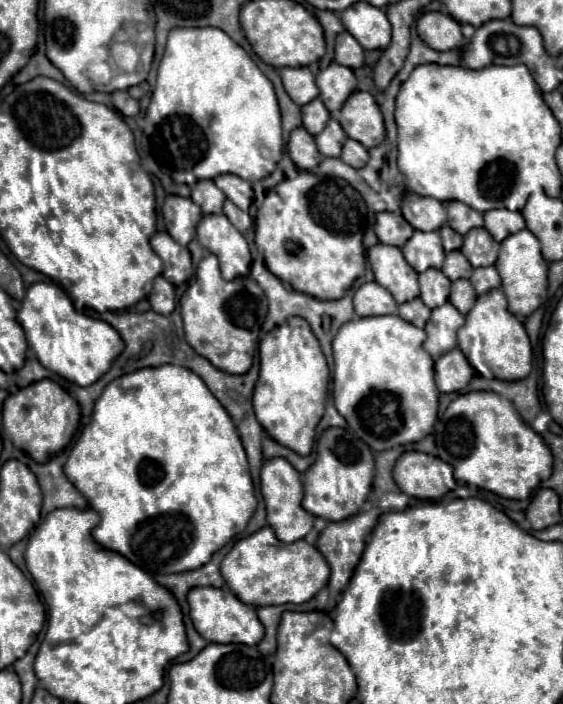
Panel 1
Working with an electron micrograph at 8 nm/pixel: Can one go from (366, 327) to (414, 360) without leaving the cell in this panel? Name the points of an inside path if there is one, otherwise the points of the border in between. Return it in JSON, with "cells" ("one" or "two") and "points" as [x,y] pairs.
{"cells":"one","points":[[380,334],[404,350]]}

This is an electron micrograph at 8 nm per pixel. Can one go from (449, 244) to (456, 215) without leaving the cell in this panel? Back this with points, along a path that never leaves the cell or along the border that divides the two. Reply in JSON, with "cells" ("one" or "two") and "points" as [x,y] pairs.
{"cells":"two","points":[[447,223],[449,226],[453,227],[453,230],[456,230],[459,234],[462,234],[464,237]]}

